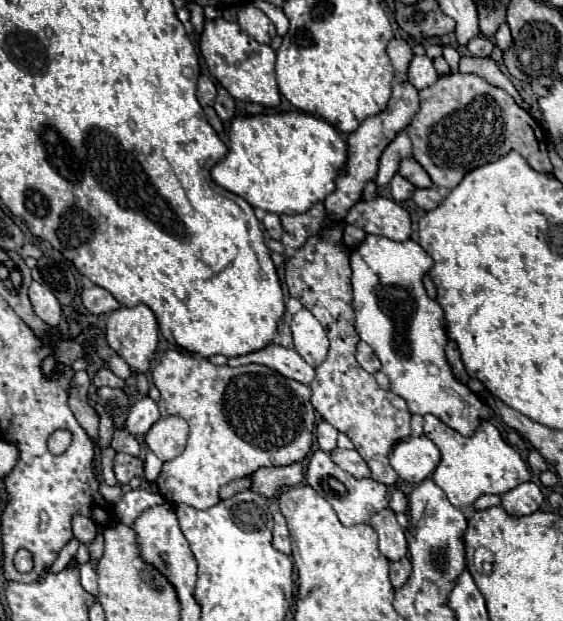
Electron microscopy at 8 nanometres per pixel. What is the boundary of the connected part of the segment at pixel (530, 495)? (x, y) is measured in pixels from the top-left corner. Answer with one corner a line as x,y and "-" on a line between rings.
528,481
522,483
518,487
514,487
512,491
504,493
502,497
502,507
506,509
506,513
514,515
514,517
524,517
524,515
532,515
540,509
540,505
544,503
544,495
538,489
536,483

